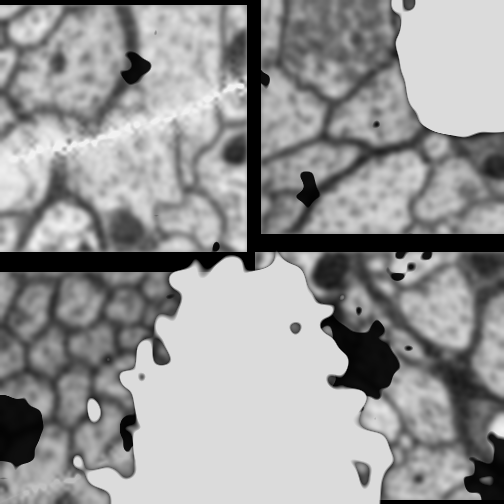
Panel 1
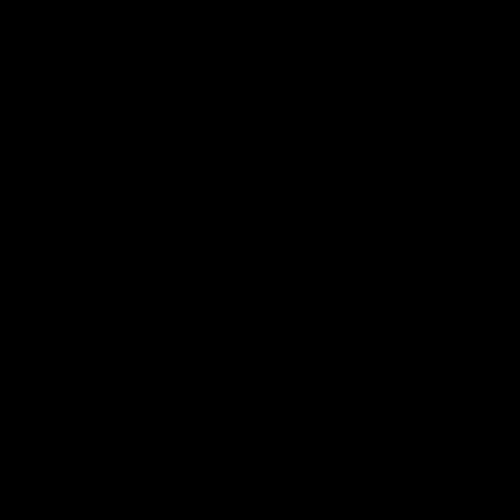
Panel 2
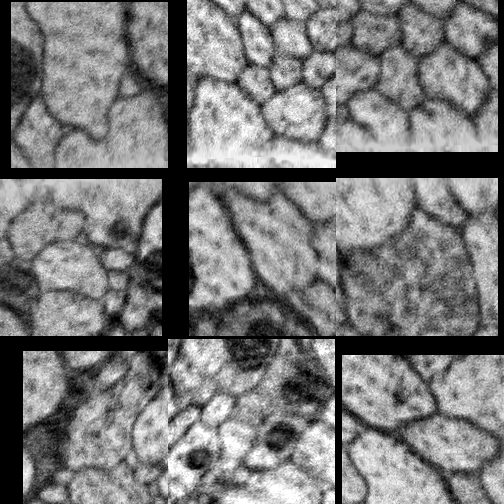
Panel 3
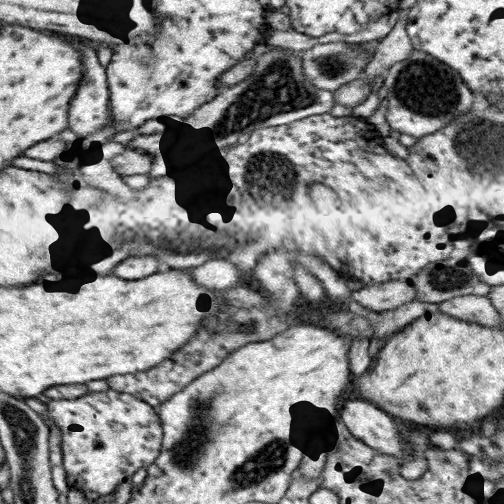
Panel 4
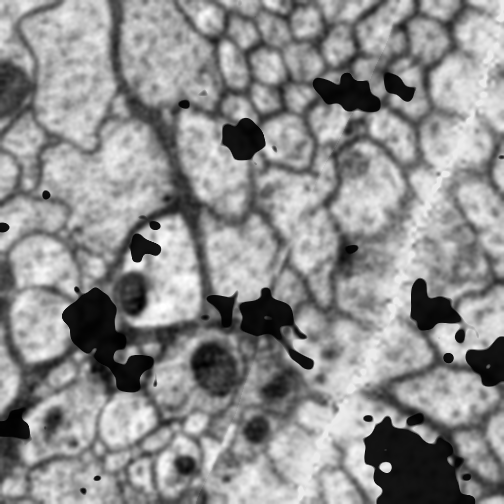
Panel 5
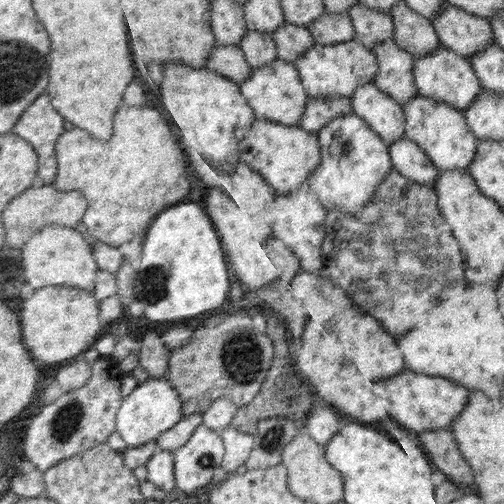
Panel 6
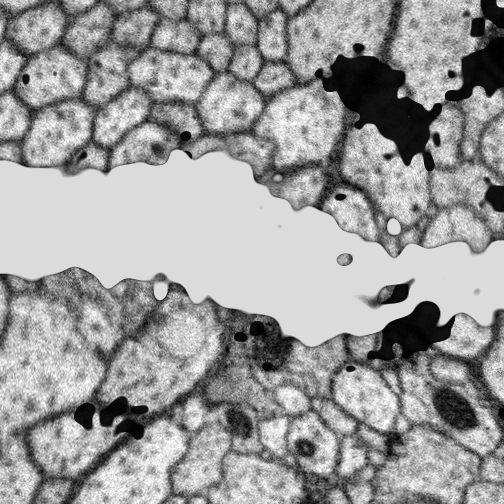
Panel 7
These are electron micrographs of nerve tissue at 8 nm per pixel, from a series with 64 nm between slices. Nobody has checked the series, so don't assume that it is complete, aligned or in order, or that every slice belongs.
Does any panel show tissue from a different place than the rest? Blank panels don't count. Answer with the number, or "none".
4

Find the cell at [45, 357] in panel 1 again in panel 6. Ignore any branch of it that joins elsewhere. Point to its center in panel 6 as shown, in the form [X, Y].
[413, 32]

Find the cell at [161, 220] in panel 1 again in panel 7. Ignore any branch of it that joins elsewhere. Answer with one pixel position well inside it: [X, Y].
[464, 183]

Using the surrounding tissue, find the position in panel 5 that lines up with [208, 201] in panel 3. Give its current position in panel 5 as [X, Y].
[181, 228]

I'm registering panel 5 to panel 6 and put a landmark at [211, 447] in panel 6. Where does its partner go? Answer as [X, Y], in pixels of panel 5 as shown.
[189, 451]

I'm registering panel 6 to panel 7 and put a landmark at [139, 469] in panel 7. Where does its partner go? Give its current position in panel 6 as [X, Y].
[373, 466]

